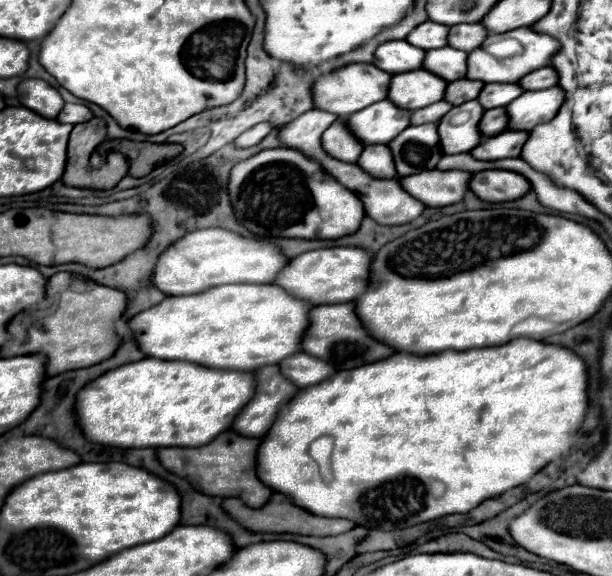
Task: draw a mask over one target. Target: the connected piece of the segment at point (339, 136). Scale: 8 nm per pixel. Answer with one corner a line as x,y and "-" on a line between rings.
342,118
326,128
326,132
322,134
322,144
330,156
336,156
344,162
356,162
364,148
364,144
346,128
346,122

